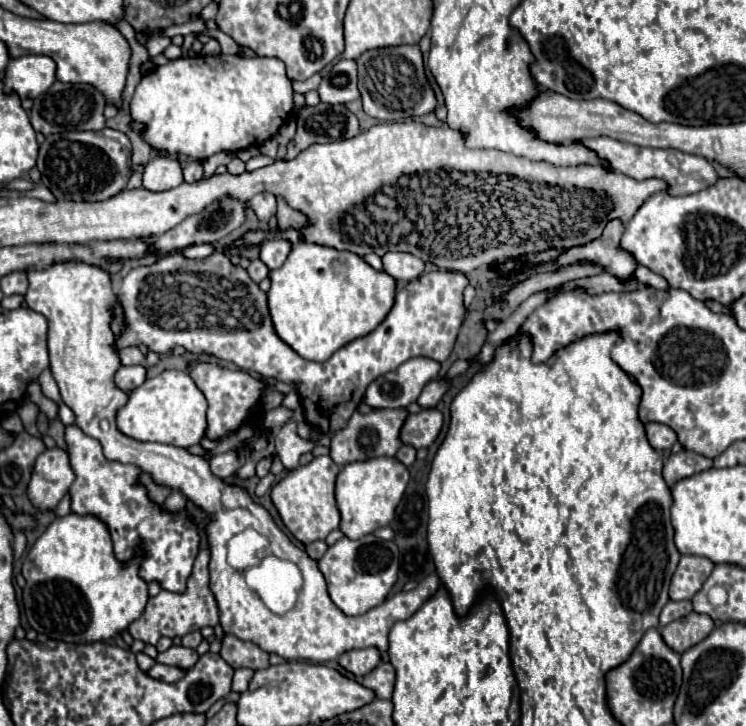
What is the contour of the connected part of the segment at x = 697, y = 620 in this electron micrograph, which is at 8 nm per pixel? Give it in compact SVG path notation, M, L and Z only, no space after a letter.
M686 615L684 619L676 619L660 629L660 635L664 643L674 649L676 653L684 653L690 647L698 645L702 639L706 639L714 629L714 621L708 615Z

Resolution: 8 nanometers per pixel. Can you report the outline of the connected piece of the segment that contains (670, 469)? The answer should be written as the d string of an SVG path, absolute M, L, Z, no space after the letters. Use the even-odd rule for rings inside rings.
M678 451L678 453L672 453L664 465L664 481L668 483L668 487L672 487L672 483L688 477L688 475L694 475L694 473L700 473L700 471L706 471L712 467L712 459L700 455L700 453L694 453L694 451Z

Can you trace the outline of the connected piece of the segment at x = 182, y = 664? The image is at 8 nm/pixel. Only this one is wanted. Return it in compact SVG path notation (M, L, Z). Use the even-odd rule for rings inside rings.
M172 645L168 651L158 653L156 661L158 661L158 663L164 663L164 665L180 667L182 671L188 671L188 669L192 669L192 667L196 665L198 657L200 657L200 655L198 655L194 649L188 649L188 647L182 647L182 645L180 645L180 647Z

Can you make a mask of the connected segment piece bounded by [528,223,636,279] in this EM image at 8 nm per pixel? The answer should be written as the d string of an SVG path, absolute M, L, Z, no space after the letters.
M608 223L604 235L584 247L572 247L572 251L564 253L544 251L544 255L530 255L528 259L530 263L548 263L556 259L562 267L580 259L588 259L596 265L606 267L612 275L628 279L636 269L636 261L626 251L620 249L620 235L622 235L622 223Z

